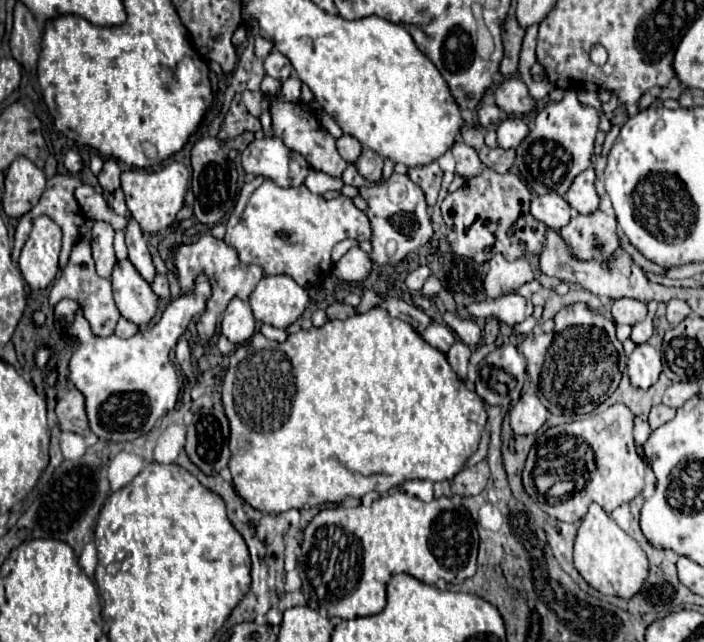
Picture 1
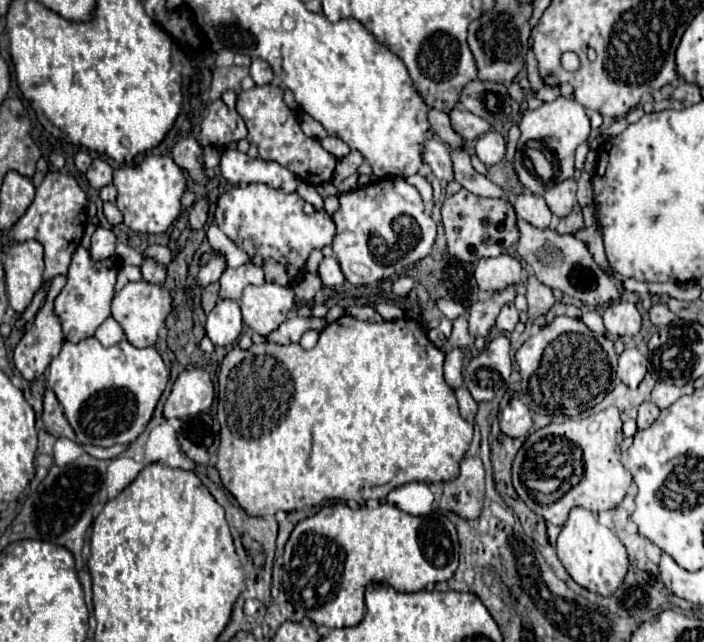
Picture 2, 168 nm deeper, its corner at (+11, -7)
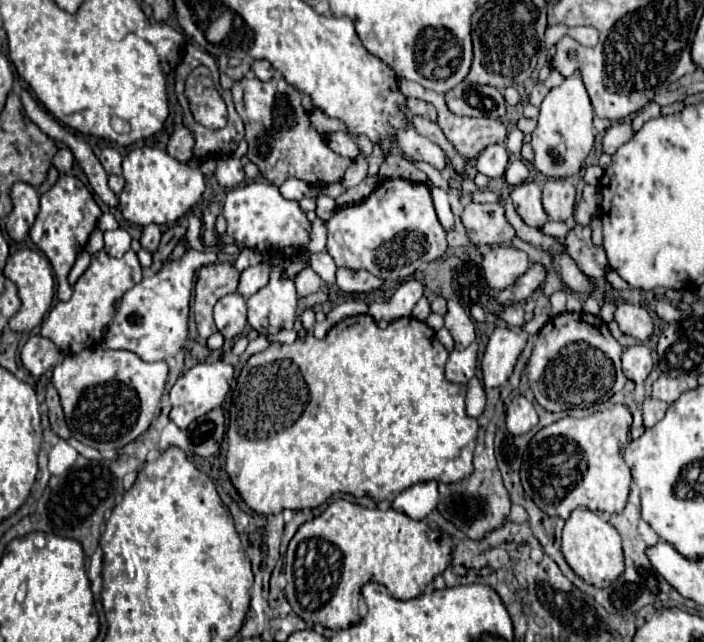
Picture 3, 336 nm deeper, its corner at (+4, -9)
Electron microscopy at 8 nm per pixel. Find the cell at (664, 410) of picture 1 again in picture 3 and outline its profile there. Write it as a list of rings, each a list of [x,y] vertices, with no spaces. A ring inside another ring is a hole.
[[[652,397],[646,399],[644,401],[644,413],[642,413],[644,427],[654,427],[666,415],[666,409],[668,409],[668,405],[664,401],[656,401]]]

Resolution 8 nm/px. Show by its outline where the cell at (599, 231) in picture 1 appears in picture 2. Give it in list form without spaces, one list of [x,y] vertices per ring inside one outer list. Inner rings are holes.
[[[575,205],[573,207],[573,213],[569,213],[567,217],[563,217],[557,225],[557,231],[559,233],[573,233],[577,229],[583,229],[583,213],[581,213],[581,207]]]

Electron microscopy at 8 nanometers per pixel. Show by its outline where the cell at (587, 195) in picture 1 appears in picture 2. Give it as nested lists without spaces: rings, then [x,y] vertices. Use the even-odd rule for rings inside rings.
[[[573,179],[561,181],[561,183],[553,185],[553,189],[547,189],[545,191],[545,201],[547,201],[549,211],[553,215],[557,215],[557,217],[569,215],[571,209],[573,209],[573,205],[577,203],[575,189],[577,189],[577,183]]]

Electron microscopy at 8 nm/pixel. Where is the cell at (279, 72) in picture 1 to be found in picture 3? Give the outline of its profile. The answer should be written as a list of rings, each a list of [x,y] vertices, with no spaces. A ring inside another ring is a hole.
[[[254,61],[252,71],[260,81],[270,81],[274,77],[274,69],[272,69],[272,65],[268,61]]]

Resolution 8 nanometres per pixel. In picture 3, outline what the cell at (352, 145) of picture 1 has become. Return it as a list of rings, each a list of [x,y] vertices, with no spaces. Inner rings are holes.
[[[336,131],[328,137],[328,147],[342,155],[342,157],[348,157],[348,159],[356,159],[360,155],[360,149],[356,145],[356,141],[346,133],[346,131]]]

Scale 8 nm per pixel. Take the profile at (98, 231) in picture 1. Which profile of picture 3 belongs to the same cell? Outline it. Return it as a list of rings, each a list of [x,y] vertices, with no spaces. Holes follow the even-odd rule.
[[[120,227],[116,231],[106,231],[104,233],[104,251],[110,255],[110,257],[122,257],[128,249],[130,249],[130,235]]]

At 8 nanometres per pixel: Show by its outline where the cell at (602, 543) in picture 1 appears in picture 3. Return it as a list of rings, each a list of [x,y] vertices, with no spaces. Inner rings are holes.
[[[584,507],[574,509],[572,515],[566,519],[562,531],[562,553],[572,571],[580,579],[598,589],[610,587],[624,573],[624,553],[622,553],[620,533],[610,523],[606,523],[596,513]]]

